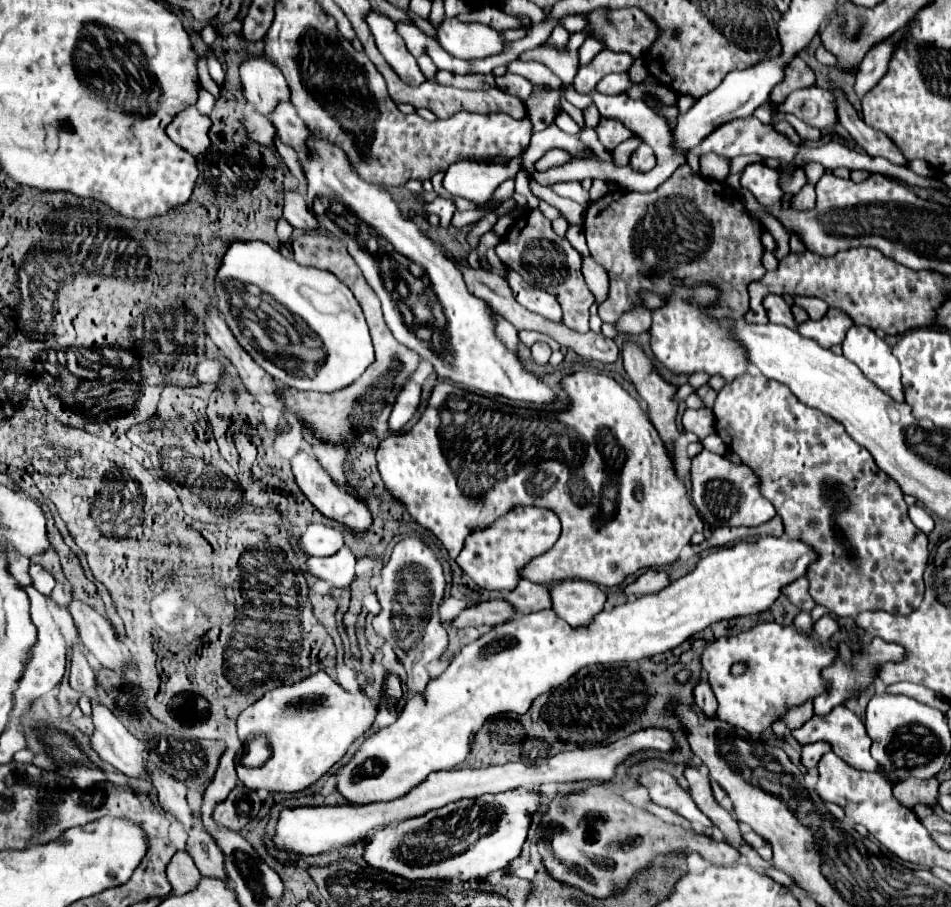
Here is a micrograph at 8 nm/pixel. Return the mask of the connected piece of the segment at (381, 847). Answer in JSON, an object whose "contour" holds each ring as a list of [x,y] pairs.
{"contour":[[[503,792],[503,794],[483,794],[481,798],[465,798],[443,808],[431,810],[423,816],[403,820],[399,824],[385,826],[371,836],[371,842],[365,848],[367,864],[373,862],[377,870],[393,870],[407,880],[419,878],[437,878],[437,880],[479,880],[497,870],[505,870],[511,860],[515,860],[527,840],[527,830],[533,814],[541,808],[537,792]]]}

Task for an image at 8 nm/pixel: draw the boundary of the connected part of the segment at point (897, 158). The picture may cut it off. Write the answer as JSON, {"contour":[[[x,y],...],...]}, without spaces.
{"contour":[[[835,94],[837,98],[837,114],[841,118],[841,126],[857,140],[857,144],[869,154],[869,156],[881,156],[887,158],[893,164],[901,164],[907,166],[907,160],[903,158],[903,154],[897,150],[897,146],[883,134],[877,132],[873,128],[869,128],[859,114],[855,112],[855,108],[847,102],[847,98],[843,94]]]}

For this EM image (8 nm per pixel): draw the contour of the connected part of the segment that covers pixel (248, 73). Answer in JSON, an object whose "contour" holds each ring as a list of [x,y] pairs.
{"contour":[[[249,56],[239,66],[245,98],[253,110],[269,116],[279,100],[289,100],[289,84],[265,56]]]}

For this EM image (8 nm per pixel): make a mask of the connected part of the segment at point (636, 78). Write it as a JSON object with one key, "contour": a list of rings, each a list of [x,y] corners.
{"contour":[[[643,58],[633,60],[633,64],[631,64],[631,68],[627,70],[627,74],[629,74],[629,80],[631,80],[633,84],[643,82],[643,80],[647,78],[647,70],[645,70],[645,62],[643,62]]]}

